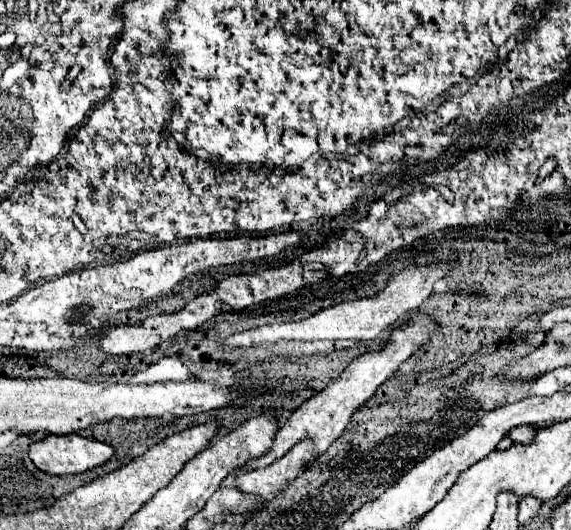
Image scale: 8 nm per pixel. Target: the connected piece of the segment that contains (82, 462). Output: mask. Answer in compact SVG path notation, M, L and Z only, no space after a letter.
M80 434L44 436L30 444L30 460L48 474L78 474L104 464L114 454L112 446Z

